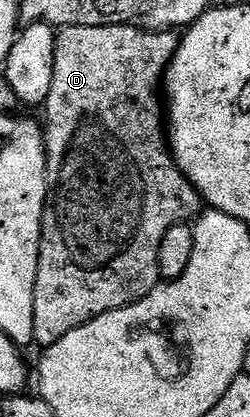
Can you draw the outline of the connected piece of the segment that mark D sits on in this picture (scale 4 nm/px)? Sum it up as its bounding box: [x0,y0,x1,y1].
[34,24,202,348]

